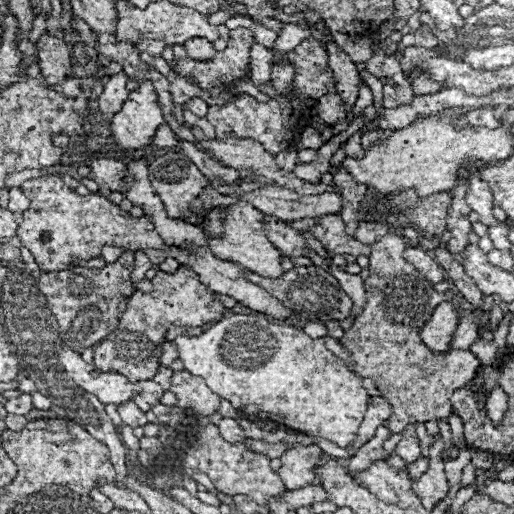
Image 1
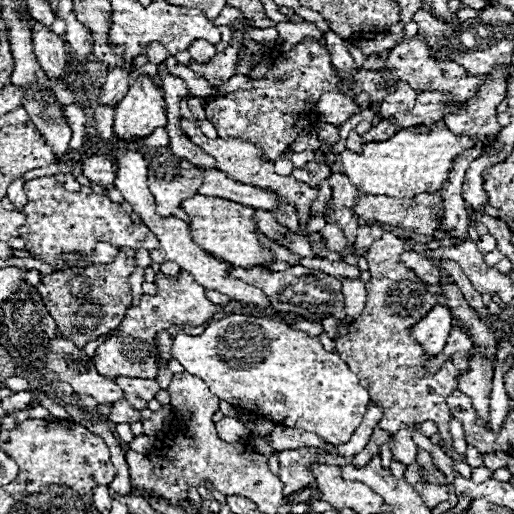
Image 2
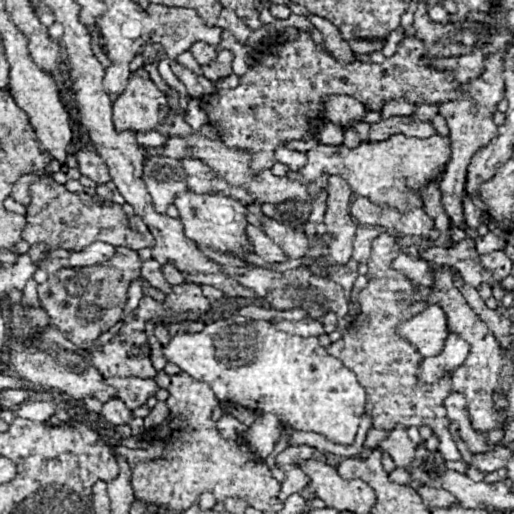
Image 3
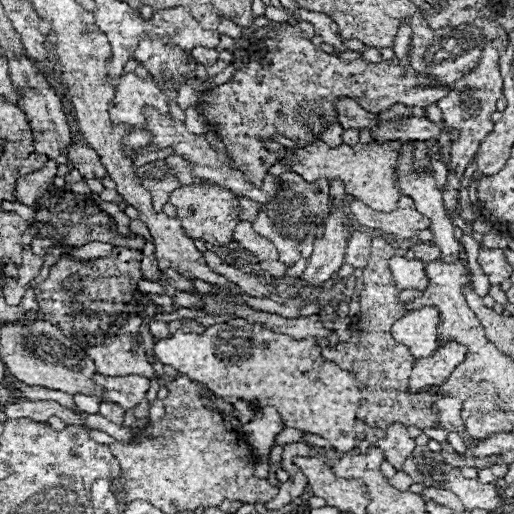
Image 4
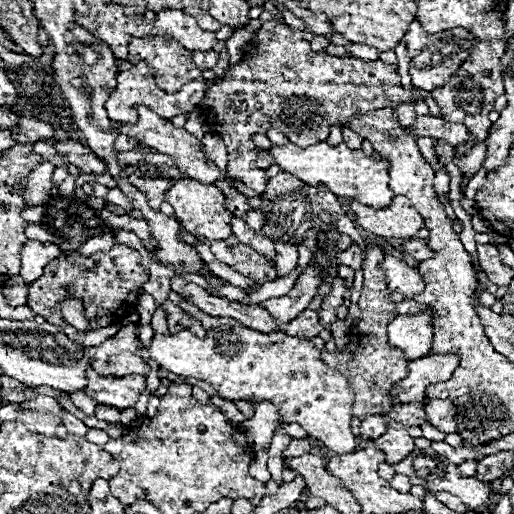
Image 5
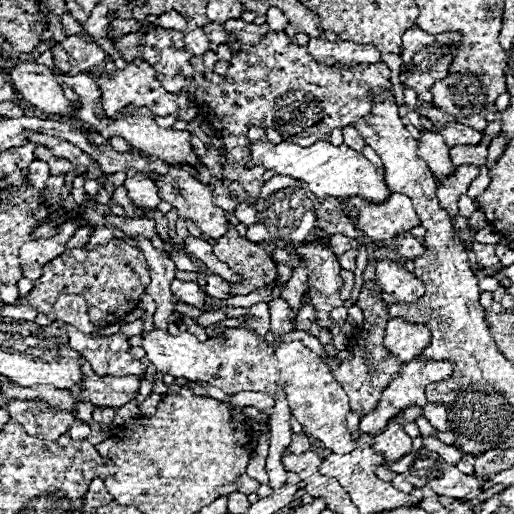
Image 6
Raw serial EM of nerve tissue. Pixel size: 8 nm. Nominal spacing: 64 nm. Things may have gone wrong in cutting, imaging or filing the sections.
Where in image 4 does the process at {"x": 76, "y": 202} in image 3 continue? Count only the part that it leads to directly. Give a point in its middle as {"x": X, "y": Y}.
{"x": 70, "y": 220}

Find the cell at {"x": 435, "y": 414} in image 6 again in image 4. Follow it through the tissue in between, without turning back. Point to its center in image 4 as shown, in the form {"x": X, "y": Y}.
{"x": 450, "y": 409}

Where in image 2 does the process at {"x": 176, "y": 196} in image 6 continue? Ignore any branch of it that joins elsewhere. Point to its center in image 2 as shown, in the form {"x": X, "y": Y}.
{"x": 226, "y": 229}

